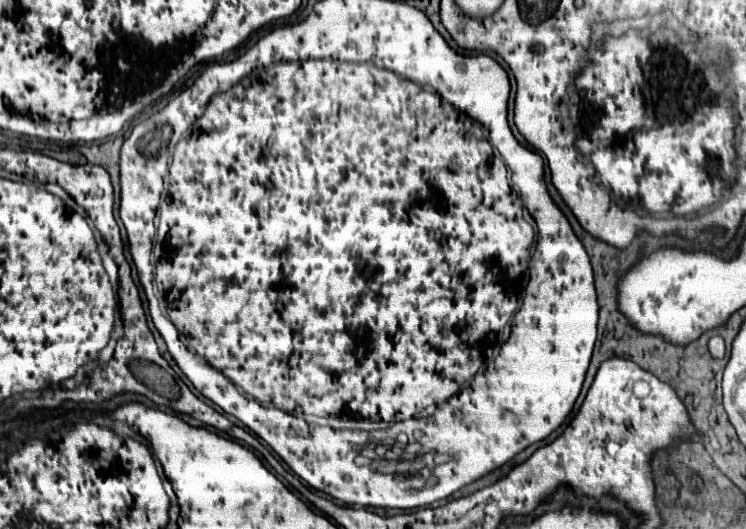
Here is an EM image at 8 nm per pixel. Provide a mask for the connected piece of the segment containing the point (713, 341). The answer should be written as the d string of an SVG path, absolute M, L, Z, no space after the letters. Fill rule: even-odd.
M712 336L710 340L708 340L708 350L710 350L710 354L714 356L714 358L722 358L724 356L724 338L722 336Z

